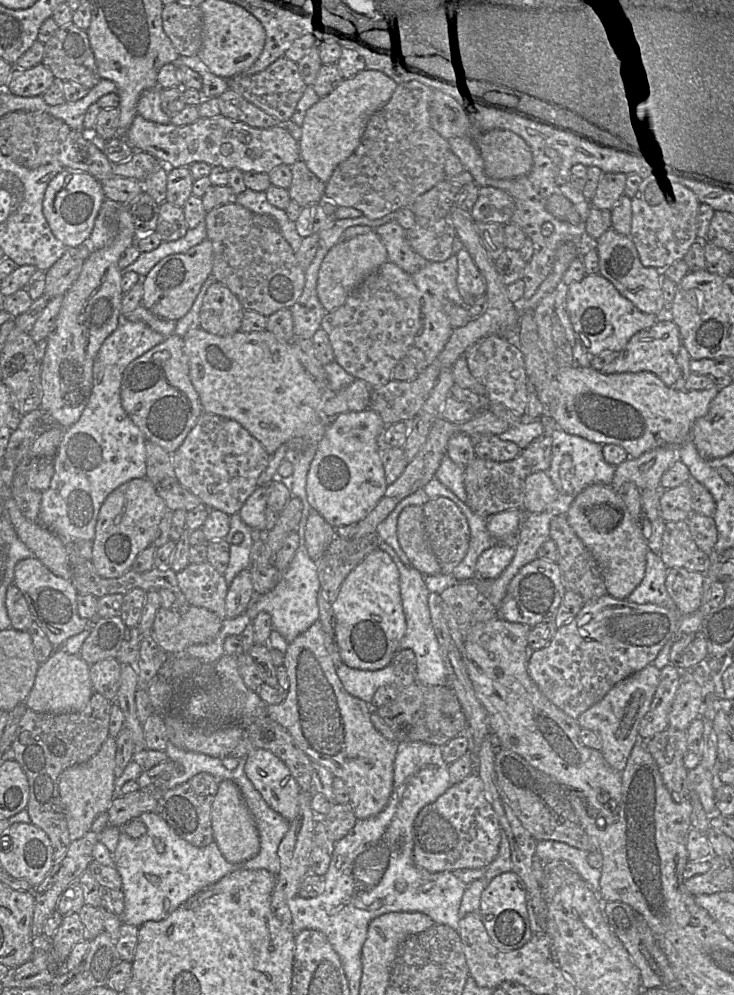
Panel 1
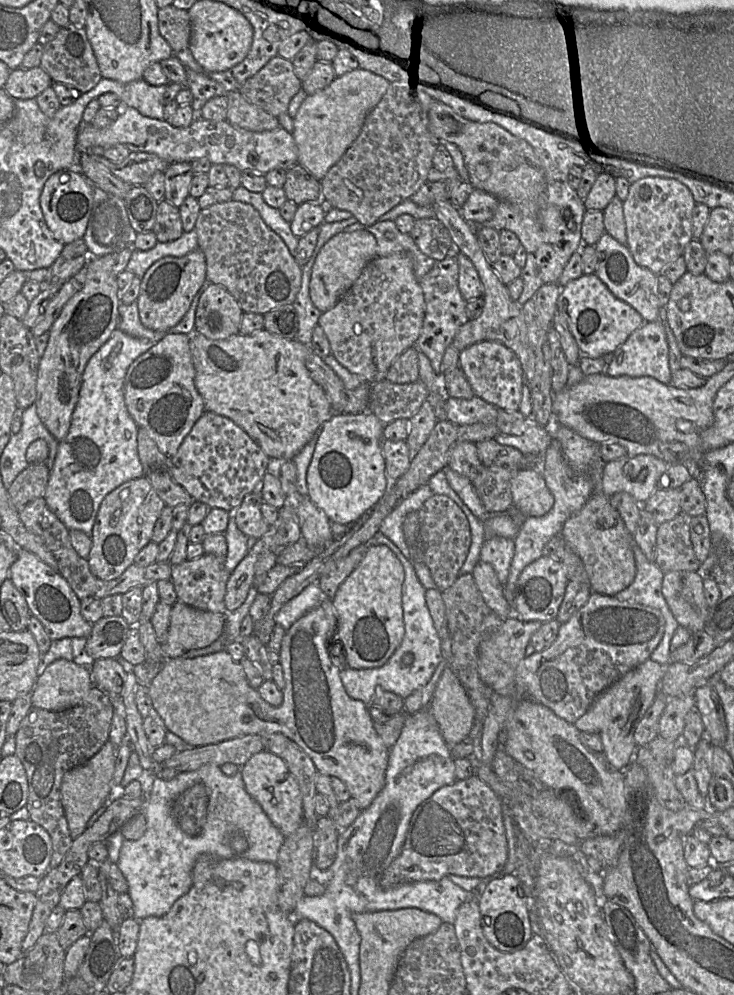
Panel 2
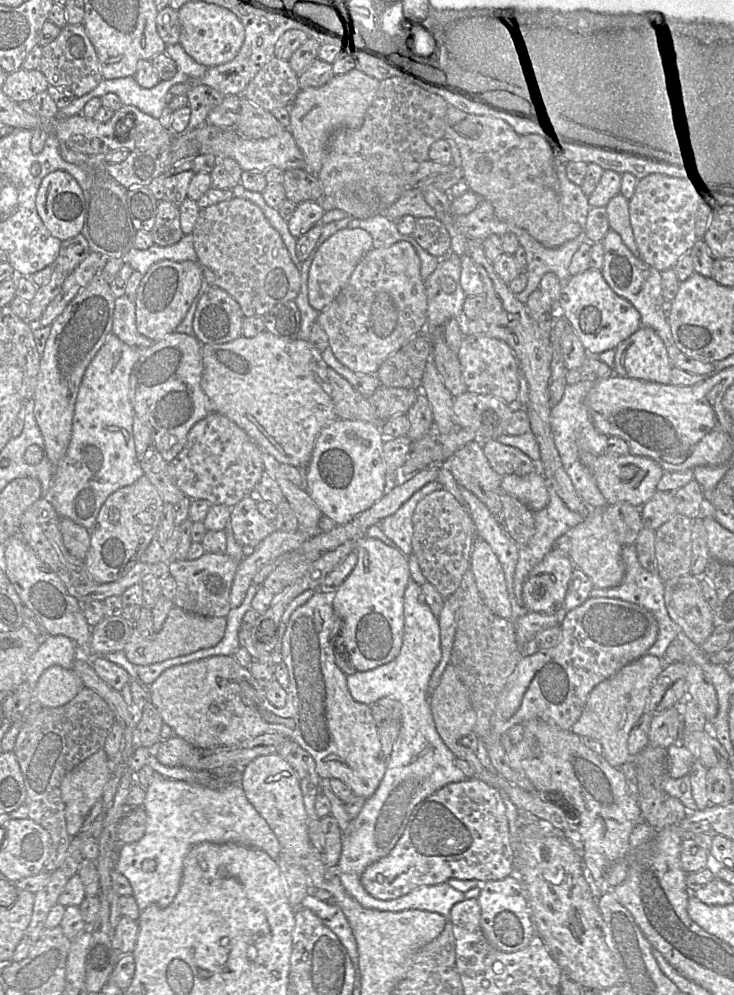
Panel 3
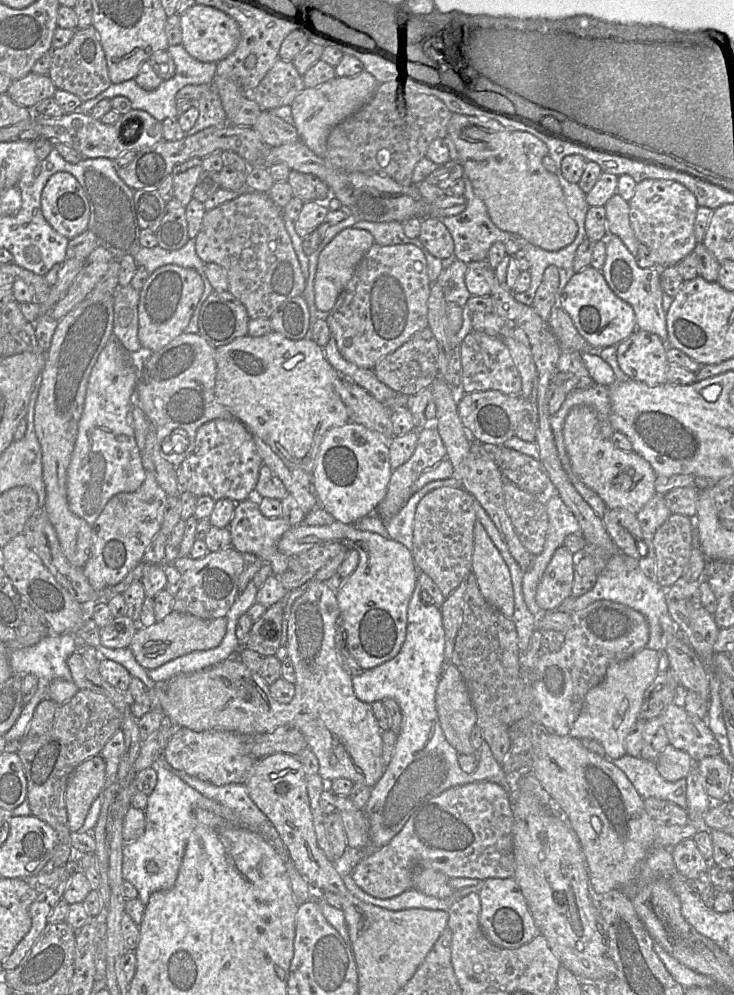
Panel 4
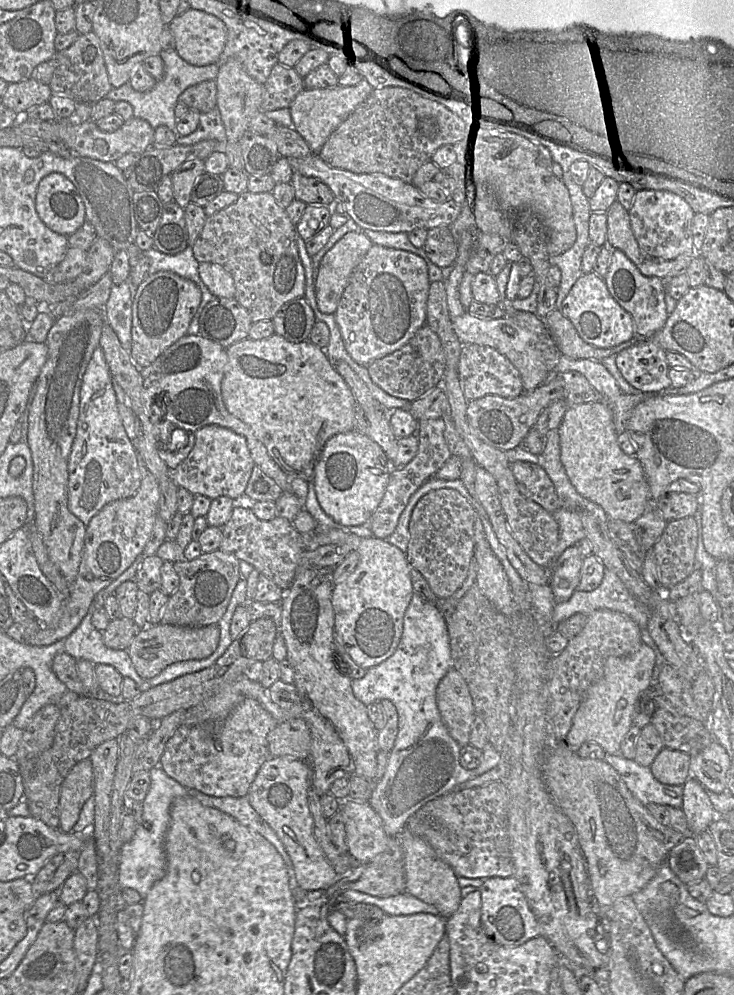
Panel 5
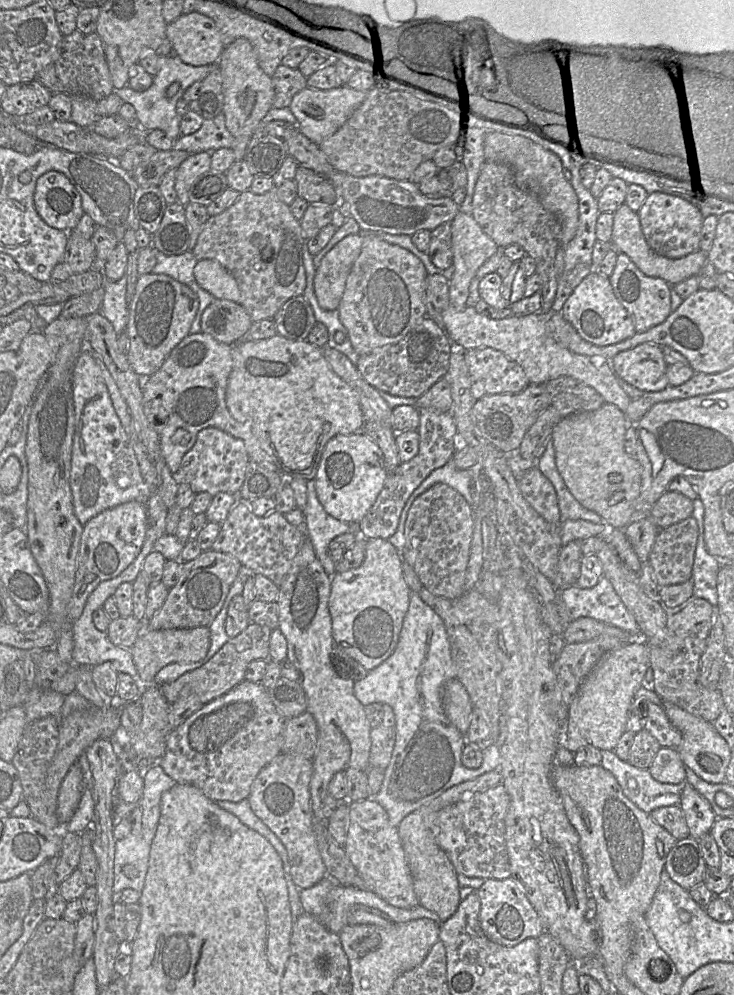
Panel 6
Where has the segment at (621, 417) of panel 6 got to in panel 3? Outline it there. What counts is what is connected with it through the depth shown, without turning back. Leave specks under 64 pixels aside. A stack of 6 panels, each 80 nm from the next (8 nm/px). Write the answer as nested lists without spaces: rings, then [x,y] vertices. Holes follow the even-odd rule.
[[[580,451],[580,459],[592,472],[607,505],[627,502],[640,508],[657,491],[657,484],[664,473],[662,467],[653,459],[632,453],[620,455],[605,452],[599,455]]]

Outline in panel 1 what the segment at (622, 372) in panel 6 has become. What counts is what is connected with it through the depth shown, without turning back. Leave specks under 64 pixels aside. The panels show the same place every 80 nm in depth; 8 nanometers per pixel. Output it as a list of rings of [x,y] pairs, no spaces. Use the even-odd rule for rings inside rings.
[[[659,320],[653,326],[634,334],[617,357],[600,371],[603,373],[652,372],[665,385],[672,387],[679,376],[677,355],[682,338],[677,325],[672,320]]]

